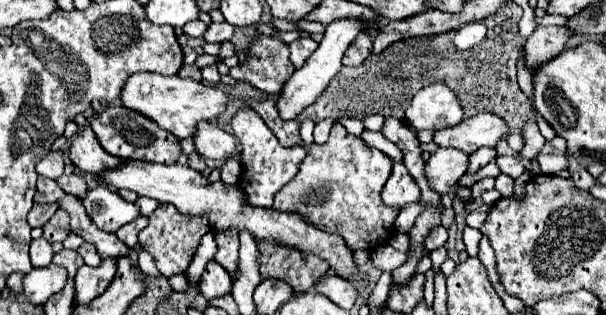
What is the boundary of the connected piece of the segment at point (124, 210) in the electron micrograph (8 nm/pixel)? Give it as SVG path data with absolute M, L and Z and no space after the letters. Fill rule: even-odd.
M97 186L89 190L83 206L91 218L91 222L103 232L117 232L123 224L135 220L139 216L139 208L127 200L123 200L117 192Z

